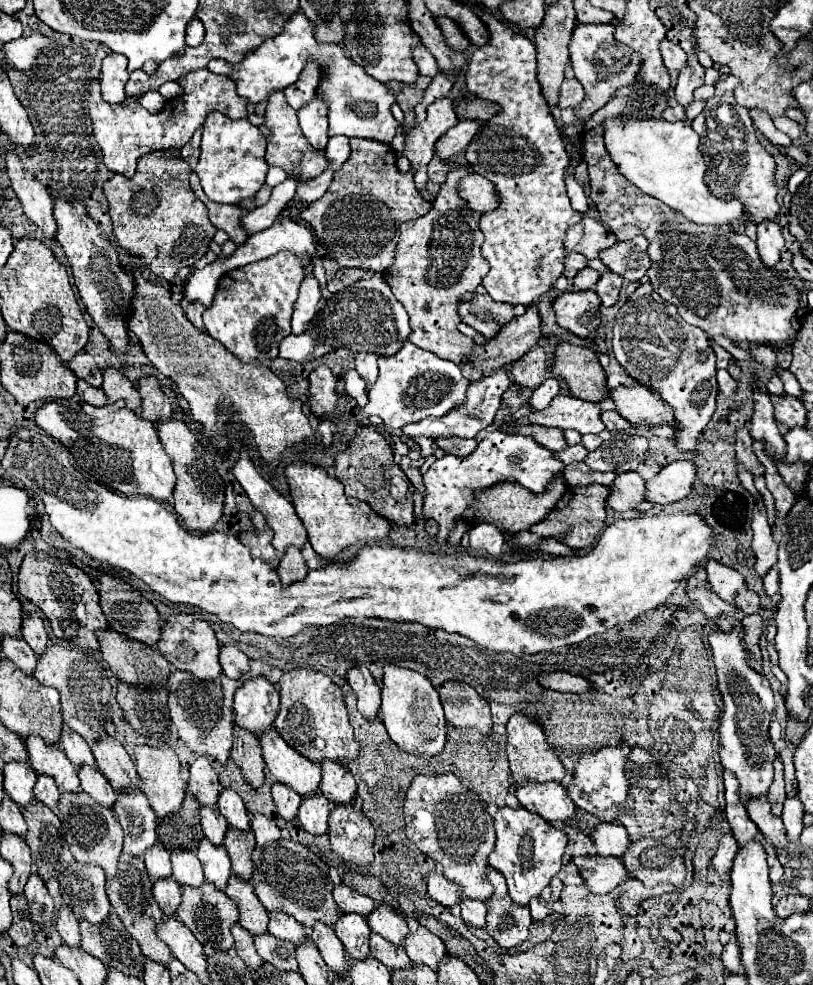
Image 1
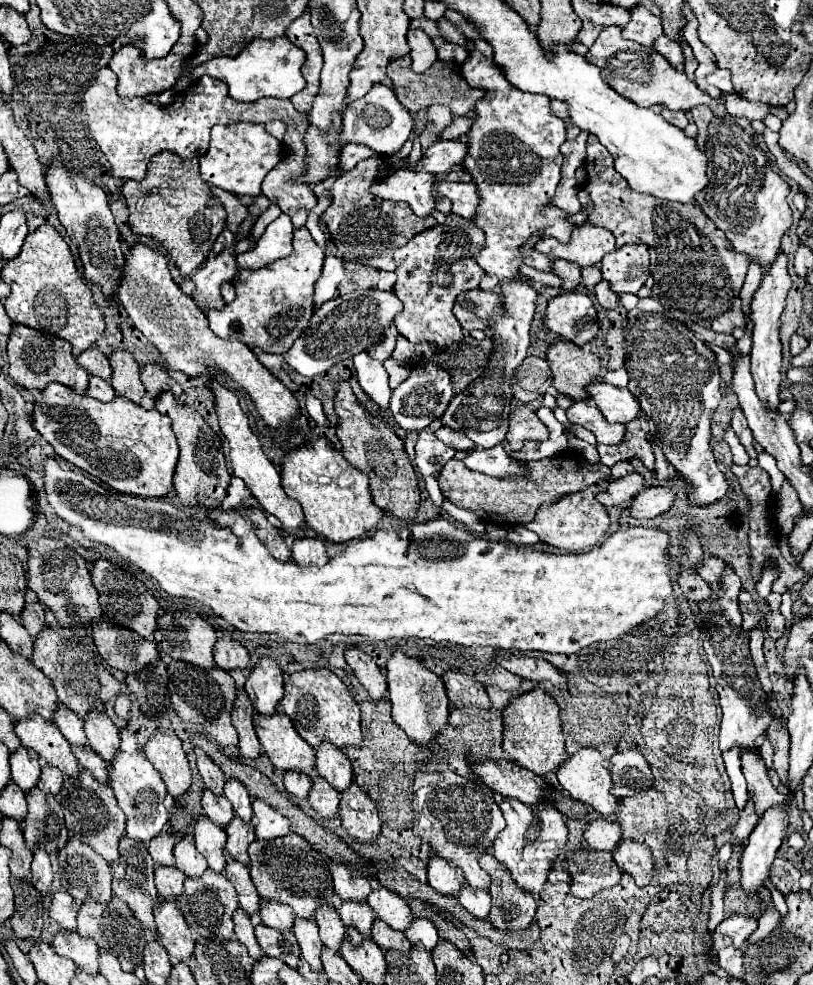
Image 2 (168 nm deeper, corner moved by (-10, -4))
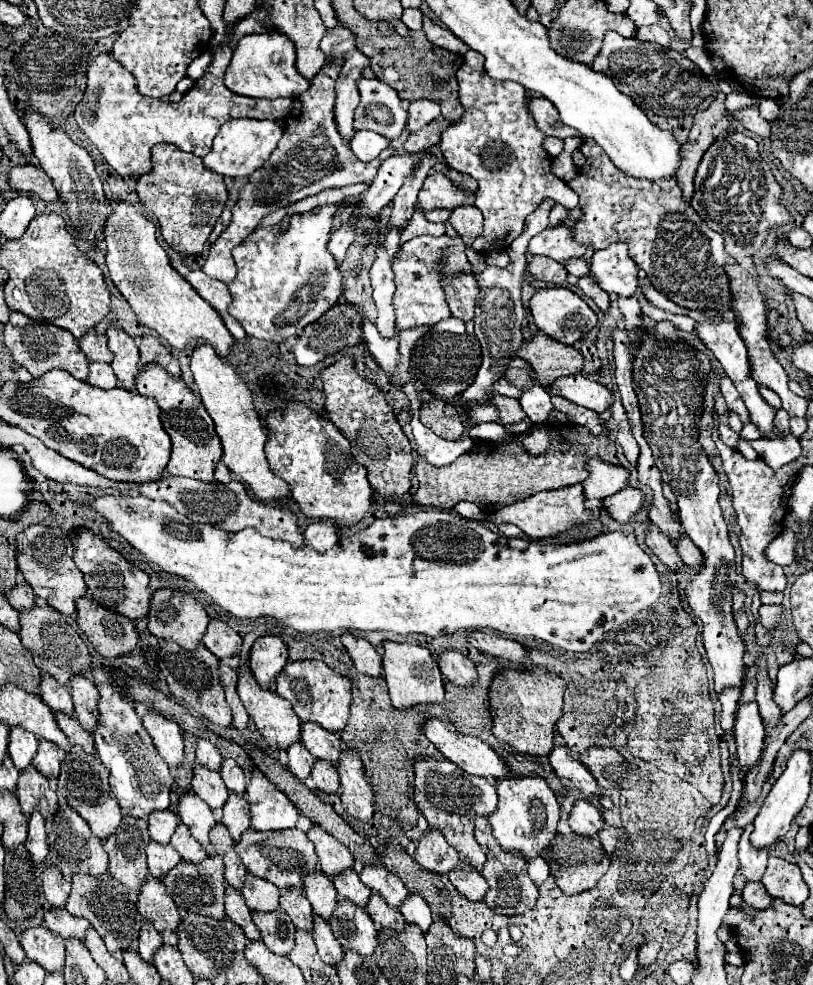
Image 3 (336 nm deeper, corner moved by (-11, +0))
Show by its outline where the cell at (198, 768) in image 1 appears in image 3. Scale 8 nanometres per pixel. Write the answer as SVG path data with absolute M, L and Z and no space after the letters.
M198 740L196 744L196 758L202 766L214 770L214 772L220 772L220 766L222 766L222 756L220 752L216 750L216 746L210 742L210 740Z

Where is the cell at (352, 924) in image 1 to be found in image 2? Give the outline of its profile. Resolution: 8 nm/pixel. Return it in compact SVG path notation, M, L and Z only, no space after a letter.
M343 900L339 908L339 916L345 926L361 928L365 936L371 936L371 926L375 920L375 912L367 902L355 902L355 900Z

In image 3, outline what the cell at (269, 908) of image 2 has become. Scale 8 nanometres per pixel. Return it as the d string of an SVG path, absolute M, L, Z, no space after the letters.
M246 876L242 896L246 898L246 904L250 910L260 910L260 912L274 912L280 906L280 892L270 884L268 880L256 878L256 876Z

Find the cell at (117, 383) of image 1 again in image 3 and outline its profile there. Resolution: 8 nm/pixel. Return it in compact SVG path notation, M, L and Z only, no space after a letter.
M110 326L108 332L108 348L114 354L112 370L120 382L122 388L132 390L136 384L136 376L140 372L140 354L136 348L136 342L118 326Z

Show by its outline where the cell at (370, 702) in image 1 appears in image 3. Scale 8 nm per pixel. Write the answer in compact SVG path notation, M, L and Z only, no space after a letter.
M344 632L342 644L348 650L348 654L350 654L358 672L362 672L366 676L372 676L372 678L382 674L382 658L378 656L376 648L368 640L356 638L350 632Z

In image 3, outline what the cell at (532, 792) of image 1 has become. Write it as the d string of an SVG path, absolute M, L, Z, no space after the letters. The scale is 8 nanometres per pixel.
M432 718L422 730L426 732L426 738L464 772L492 780L514 778L508 764L486 742L460 734L452 724Z

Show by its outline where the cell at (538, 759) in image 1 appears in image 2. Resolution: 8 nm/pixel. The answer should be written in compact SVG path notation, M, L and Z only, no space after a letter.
M533 688L513 698L503 710L503 744L509 760L531 770L533 774L545 776L559 768L565 760L565 738L559 720L559 706L545 690Z

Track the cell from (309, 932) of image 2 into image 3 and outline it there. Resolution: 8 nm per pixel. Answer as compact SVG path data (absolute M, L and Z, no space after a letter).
M282 892L280 908L292 918L292 922L298 930L312 932L312 928L314 928L312 906L302 892Z

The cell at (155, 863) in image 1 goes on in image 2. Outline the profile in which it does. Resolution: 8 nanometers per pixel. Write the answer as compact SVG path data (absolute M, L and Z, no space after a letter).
M161 832L159 836L155 836L155 838L149 842L149 854L153 856L153 860L155 860L157 864L173 866L173 864L175 864L175 860L173 860L173 846L175 846L173 834Z

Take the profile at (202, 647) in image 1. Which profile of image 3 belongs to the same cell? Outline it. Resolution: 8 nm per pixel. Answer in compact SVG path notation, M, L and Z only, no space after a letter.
M162 588L152 594L150 600L150 614L148 614L148 630L160 638L160 640L174 640L182 648L194 652L200 646L200 640L208 628L208 614L206 610L188 594L182 594L178 590Z

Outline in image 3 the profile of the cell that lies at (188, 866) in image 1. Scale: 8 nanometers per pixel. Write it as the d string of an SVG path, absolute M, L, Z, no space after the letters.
M180 824L172 836L170 846L182 856L182 860L186 862L202 862L206 858L204 848L198 844L198 840L190 834L190 830L186 828L186 824Z

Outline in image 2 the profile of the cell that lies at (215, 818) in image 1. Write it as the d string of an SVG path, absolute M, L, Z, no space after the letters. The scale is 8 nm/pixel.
M211 790L203 792L201 798L201 806L205 810L205 814L219 826L227 826L229 820L233 818L233 806L225 796L215 796Z

